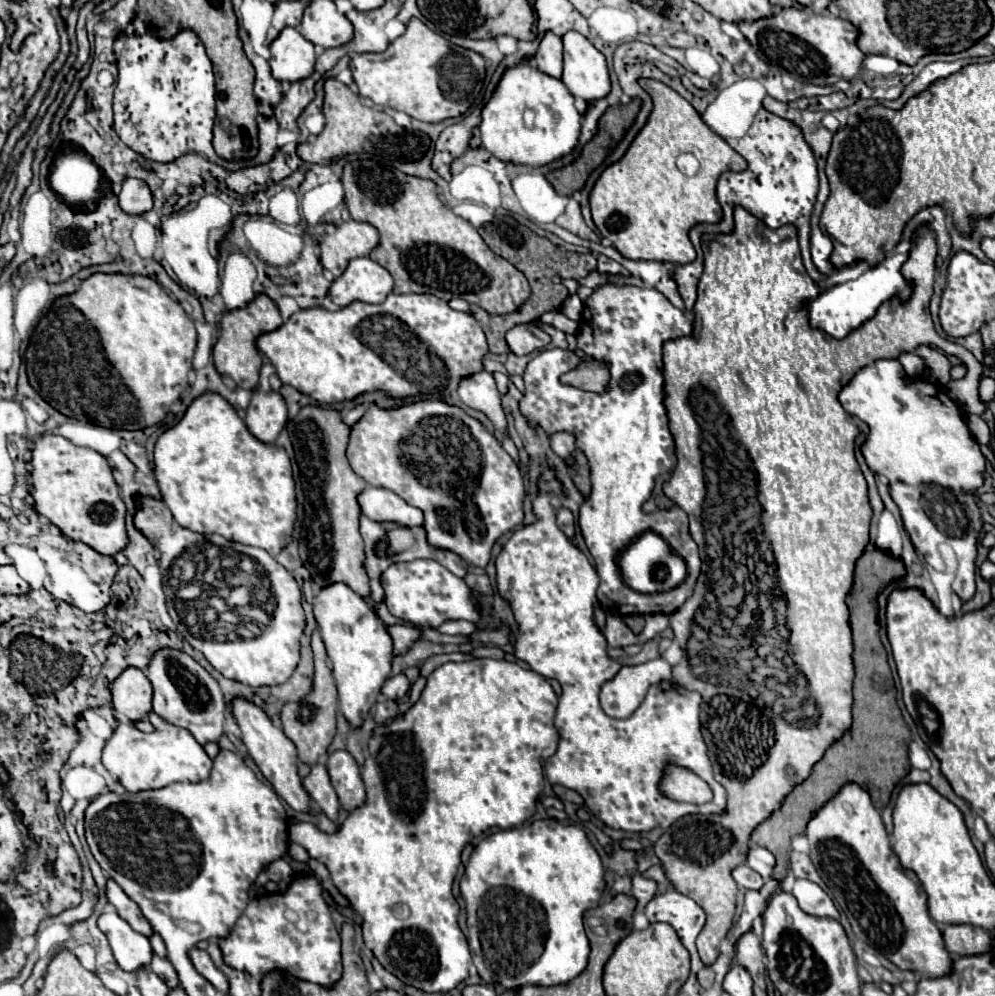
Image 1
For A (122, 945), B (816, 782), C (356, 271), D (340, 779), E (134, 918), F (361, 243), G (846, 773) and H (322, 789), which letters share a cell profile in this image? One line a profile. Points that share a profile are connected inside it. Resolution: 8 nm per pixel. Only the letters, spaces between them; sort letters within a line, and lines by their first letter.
A
B G
C
D
E
F
H

